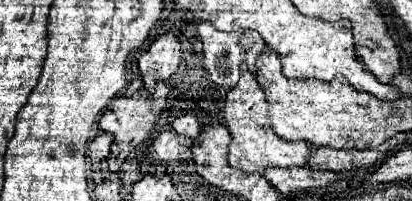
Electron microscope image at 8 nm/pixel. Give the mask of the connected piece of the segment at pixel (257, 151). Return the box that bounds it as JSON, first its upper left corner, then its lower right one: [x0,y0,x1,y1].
[223,75,311,173]

